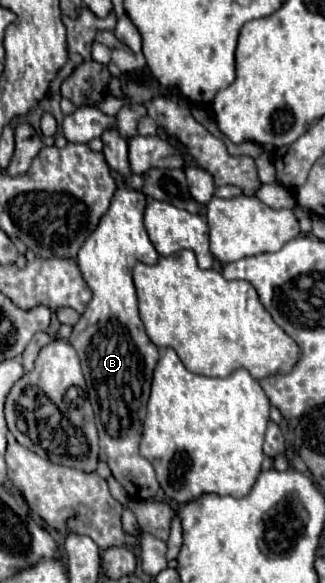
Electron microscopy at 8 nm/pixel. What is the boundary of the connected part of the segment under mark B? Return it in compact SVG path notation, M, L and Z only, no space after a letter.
M119 188L107 214L81 246L77 266L91 288L93 298L79 322L73 326L73 334L69 338L81 358L87 396L95 410L101 454L115 480L135 500L149 500L159 492L159 482L151 462L139 454L151 374L159 360L159 348L149 340L139 318L133 284L133 266L137 262L155 264L159 260L159 254L143 226L145 200L143 192Z

